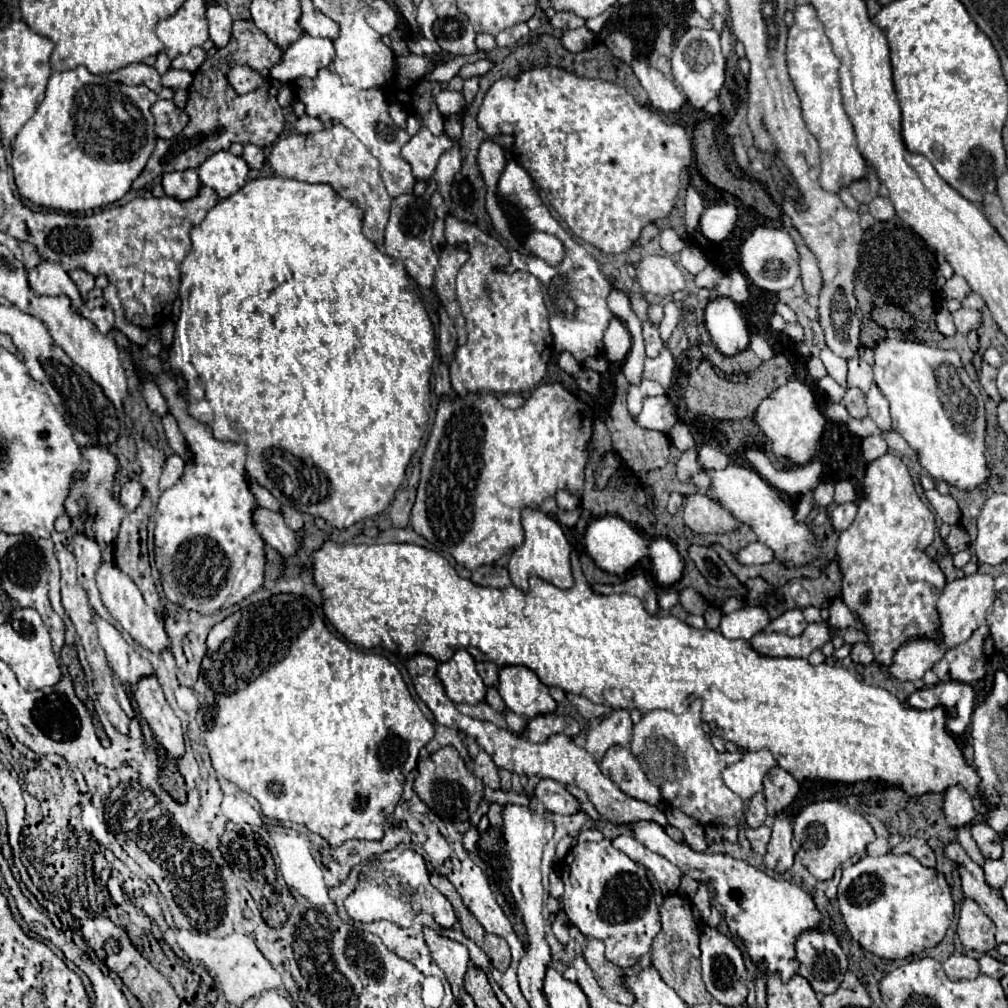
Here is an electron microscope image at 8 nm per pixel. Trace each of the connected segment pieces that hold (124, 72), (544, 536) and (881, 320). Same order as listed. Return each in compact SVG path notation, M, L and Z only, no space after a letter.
M129 64L113 74L109 74L111 80L117 80L121 84L145 84L149 90L153 92L161 92L163 84L161 84L161 76L153 66L147 64Z
M525 508L523 510L523 530L525 530L525 542L523 542L523 546L513 550L511 560L509 560L509 566L511 566L509 576L511 576L513 586L527 592L529 578L537 576L557 588L563 588L563 590L571 588L573 586L573 574L571 574L571 562L569 562L571 546L563 534L561 526L553 518L543 514L541 510Z
M881 306L881 308L875 308L873 310L873 320L883 326L883 328L893 328L893 330L909 330L913 326L913 320L911 316L897 308L897 306Z

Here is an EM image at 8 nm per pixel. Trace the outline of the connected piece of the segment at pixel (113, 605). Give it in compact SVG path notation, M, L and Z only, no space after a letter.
M103 562L99 572L97 572L97 588L101 592L101 600L105 604L105 608L109 610L109 614L121 624L121 628L125 632L131 634L131 638L141 644L143 648L151 650L153 654L161 654L163 650L169 650L171 648L171 640L161 624L161 620L157 618L155 610L149 608L139 592L139 588L133 584L133 580L123 574L113 562Z

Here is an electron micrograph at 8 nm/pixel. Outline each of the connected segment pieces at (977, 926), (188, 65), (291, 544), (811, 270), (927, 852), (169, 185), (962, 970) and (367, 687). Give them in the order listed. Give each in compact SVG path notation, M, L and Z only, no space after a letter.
M963 898L963 902L961 902L957 936L959 936L961 944L965 946L965 950L989 952L997 946L993 920L971 898Z
M197 46L197 48L193 48L189 54L177 56L177 58L173 60L173 68L185 68L185 70L189 70L189 72L195 72L195 70L205 62L205 58L207 58L207 52L205 52L201 46Z
M257 506L253 510L253 524L259 532L259 536L273 546L275 550L279 550L285 556L295 554L297 544L295 544L295 532L287 528L287 524L283 522L279 512L271 512L267 508Z
M791 228L789 232L797 244L799 250L799 266L801 266L801 280L803 280L803 288L807 296L819 296L821 292L821 270L817 266L817 260L813 256L813 252L803 244L803 238L799 236L799 232L795 228Z
M907 836L903 838L903 842L899 846L895 846L891 850L893 854L911 854L913 858L917 858L921 864L925 864L927 868L935 868L935 854L933 850L927 846L925 840L921 838L913 838L913 836Z
M193 168L185 172L169 172L163 176L163 188L167 196L173 196L177 200L189 200L199 190L197 172Z
M953 954L943 962L945 974L951 980L973 980L979 976L979 962L965 954Z
M277 594L259 604L251 604L241 608L239 612L231 614L223 622L215 624L207 638L207 654L201 664L201 674L195 684L195 690L205 696L207 712L197 714L197 722L201 730L205 728L205 742L211 754L213 768L225 776L227 780L235 782L243 792L257 798L261 810L267 818L279 822L295 822L307 826L311 832L321 834L329 842L329 846L341 846L349 838L359 840L381 840L383 838L383 822L395 810L397 802L403 794L405 776L413 770L419 750L433 738L435 728L423 716L417 702L411 698L409 688L401 676L401 672L383 656L369 654L355 650L344 639L327 630L321 608L315 606L309 598L297 594Z

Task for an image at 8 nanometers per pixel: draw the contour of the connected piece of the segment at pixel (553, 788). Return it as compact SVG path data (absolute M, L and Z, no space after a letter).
M541 780L533 796L545 806L545 810L555 814L575 814L579 810L579 802L557 780Z

